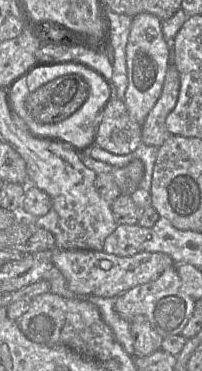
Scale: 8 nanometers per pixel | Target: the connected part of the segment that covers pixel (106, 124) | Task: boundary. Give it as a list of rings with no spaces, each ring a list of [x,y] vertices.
[[[111,98],[102,112],[94,144],[116,155],[135,151],[142,141],[142,125],[131,118],[125,102]]]

